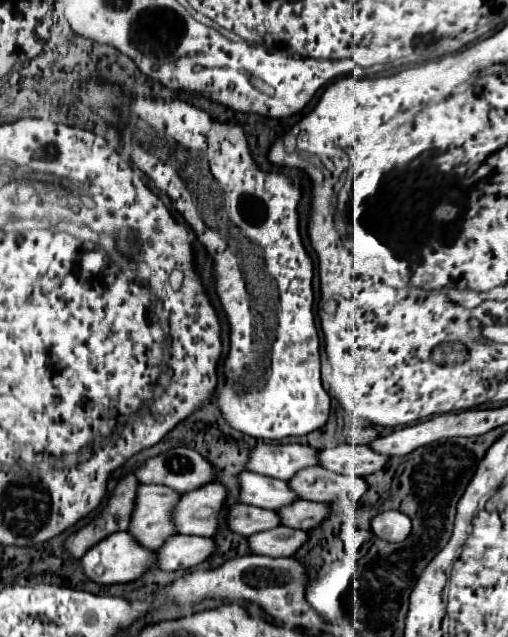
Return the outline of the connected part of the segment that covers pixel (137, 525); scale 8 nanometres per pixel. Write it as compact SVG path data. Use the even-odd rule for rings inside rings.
M140 485L136 497L136 509L130 521L130 535L144 547L158 549L166 539L178 531L174 527L174 509L182 493L164 485Z

